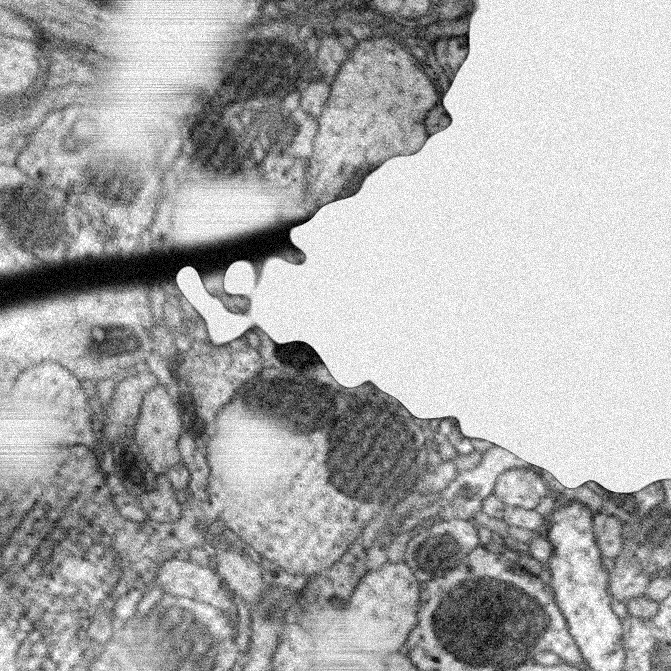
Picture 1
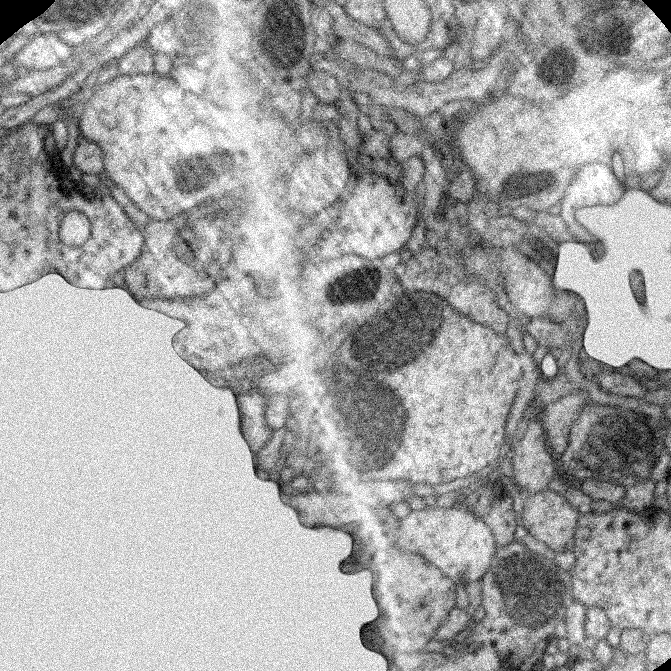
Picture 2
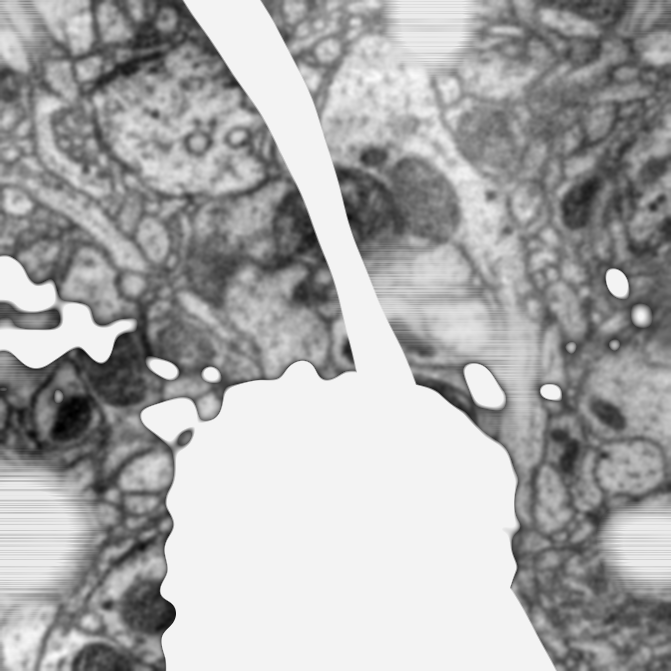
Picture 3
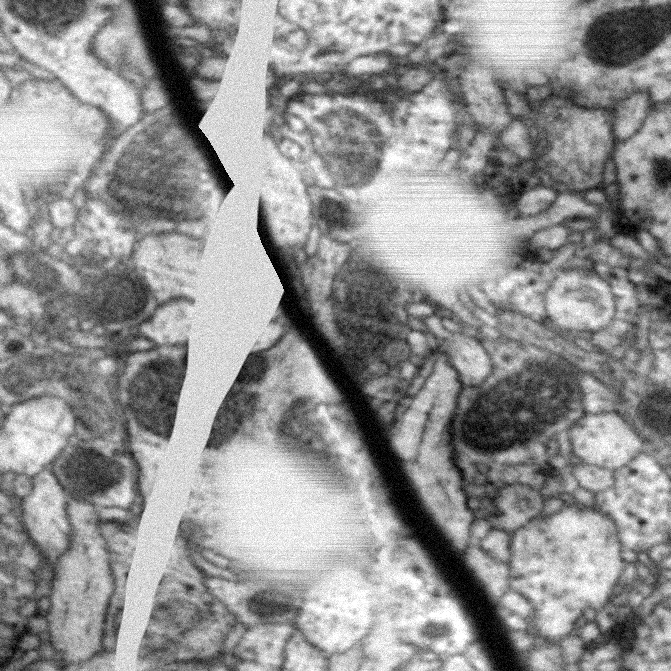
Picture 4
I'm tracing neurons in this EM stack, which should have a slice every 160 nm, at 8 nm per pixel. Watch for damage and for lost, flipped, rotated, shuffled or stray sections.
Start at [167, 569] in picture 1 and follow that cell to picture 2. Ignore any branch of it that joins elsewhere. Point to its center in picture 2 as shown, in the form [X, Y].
[558, 417]

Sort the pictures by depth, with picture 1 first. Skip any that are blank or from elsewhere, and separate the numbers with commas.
1, 2, 3, 4

